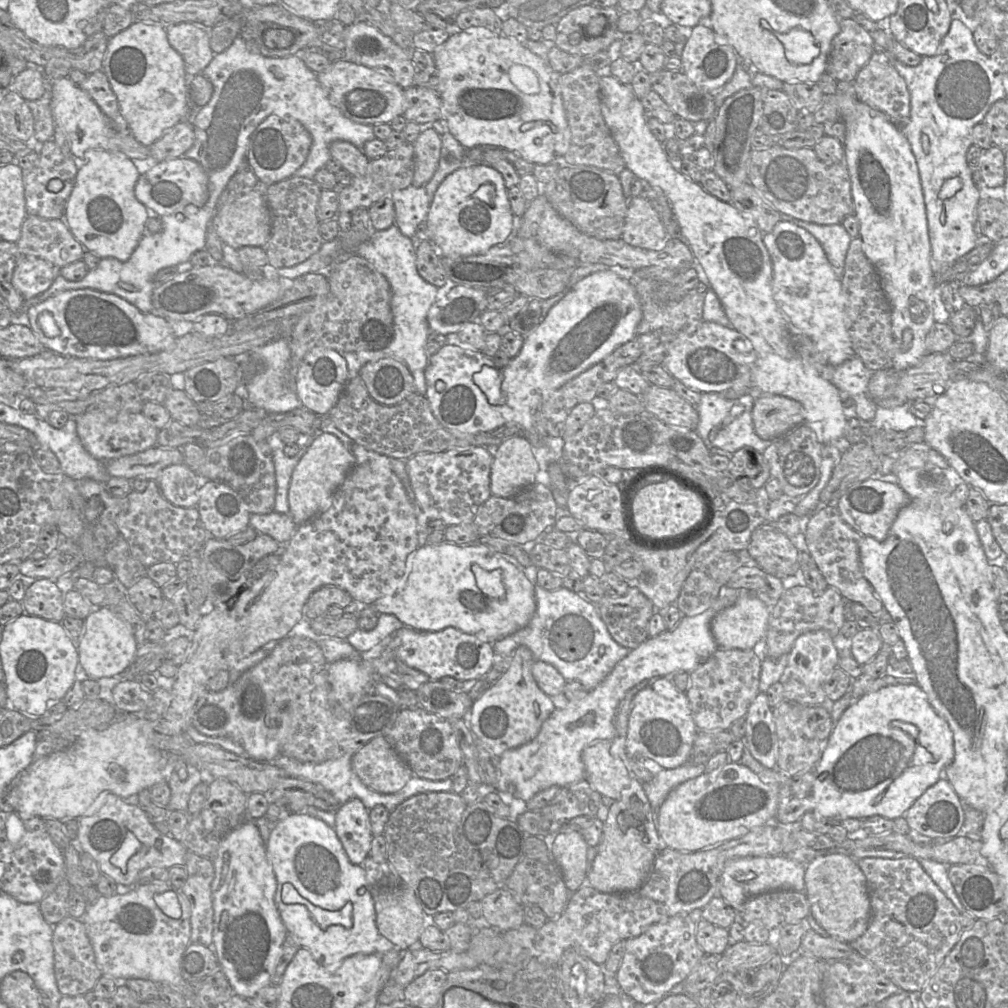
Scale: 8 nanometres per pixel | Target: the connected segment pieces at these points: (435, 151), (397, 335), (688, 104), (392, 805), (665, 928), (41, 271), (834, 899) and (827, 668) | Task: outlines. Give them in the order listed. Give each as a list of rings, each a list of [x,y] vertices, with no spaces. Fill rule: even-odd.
[[[433,128],[421,131],[413,142],[415,153],[413,186],[424,186],[433,177],[440,159],[441,144],[441,138]]]
[[[393,224],[388,229],[373,231],[371,237],[356,248],[354,254],[372,263],[390,284],[394,335],[390,344],[381,350],[362,350],[340,354],[347,362],[349,379],[358,375],[360,369],[368,362],[375,362],[382,358],[400,361],[411,372],[416,393],[425,396],[427,390],[425,370],[429,362],[427,339],[430,333],[427,315],[430,307],[437,299],[438,288],[426,282],[417,271],[416,243],[418,241],[420,240],[415,237],[409,238],[403,235],[397,225]]]
[[[662,69],[649,73],[652,90],[657,92],[677,117],[690,122],[715,118],[714,92],[697,86],[682,71]]]
[[[279,755],[274,760],[268,762],[273,766],[282,769],[287,775],[303,779],[315,784],[320,784],[324,789],[330,792],[340,804],[344,804],[352,799],[359,799],[364,806],[370,810],[377,805],[384,806],[390,813],[406,799],[427,792],[450,792],[452,790],[452,779],[448,778],[442,781],[431,781],[413,775],[407,784],[394,794],[380,794],[368,788],[352,769],[352,756],[343,756],[325,762],[301,762],[292,758]]]
[[[678,914],[625,941],[625,953],[616,980],[625,999],[644,1005],[657,1003],[675,985],[684,982],[704,956],[696,941],[696,924],[689,914]]]
[[[22,256],[14,269],[12,285],[25,300],[31,299],[50,288],[58,270],[45,260]]]
[[[828,854],[816,857],[805,865],[804,881],[811,915],[830,937],[850,943],[867,930],[872,916],[867,881],[849,856]]]
[[[826,630],[800,635],[788,653],[785,675],[808,686],[822,685],[838,667],[840,655]]]

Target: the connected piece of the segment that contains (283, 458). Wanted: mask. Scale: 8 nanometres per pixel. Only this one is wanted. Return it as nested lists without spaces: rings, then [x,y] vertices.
[[[277,433],[273,434],[267,441],[272,448],[272,457],[275,467],[276,477],[276,498],[274,511],[278,513],[289,514],[288,490],[292,473],[300,459],[311,446],[315,436],[310,436],[307,443],[300,448],[293,457],[284,454],[285,444],[278,438]]]

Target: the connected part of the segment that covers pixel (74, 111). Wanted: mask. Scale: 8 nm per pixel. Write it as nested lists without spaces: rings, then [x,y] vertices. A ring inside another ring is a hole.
[[[69,77],[53,82],[51,90],[51,109],[55,125],[63,128],[69,135],[73,155],[84,160],[88,149],[100,149],[129,159],[150,157],[149,147],[138,142],[131,132],[119,133],[89,94],[80,86],[75,85]]]

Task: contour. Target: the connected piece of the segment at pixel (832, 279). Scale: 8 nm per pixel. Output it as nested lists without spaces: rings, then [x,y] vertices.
[[[780,220],[771,232],[764,233],[763,242],[773,265],[773,297],[788,320],[790,329],[809,337],[819,352],[825,356],[830,367],[838,366],[856,356],[845,326],[845,306],[841,277],[838,277],[834,272],[818,240],[805,229],[788,221]]]

